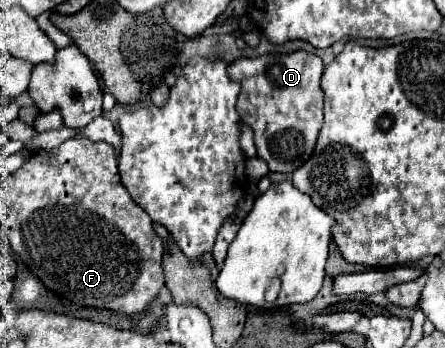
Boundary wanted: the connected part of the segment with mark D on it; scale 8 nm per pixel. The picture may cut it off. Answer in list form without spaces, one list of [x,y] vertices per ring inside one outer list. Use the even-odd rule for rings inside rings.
[[[305,51],[239,59],[229,65],[229,75],[241,81],[237,109],[253,129],[257,157],[269,165],[269,171],[291,175],[311,157],[323,123],[323,91],[319,87],[321,73],[321,59]]]

